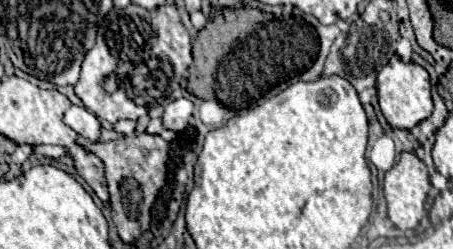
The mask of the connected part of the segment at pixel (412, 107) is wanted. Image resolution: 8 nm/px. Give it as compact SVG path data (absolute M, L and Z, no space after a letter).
M392 56L392 60L380 70L376 88L380 110L392 128L412 130L416 124L426 120L434 110L428 72L418 64L412 67L412 64L402 62L398 56Z

